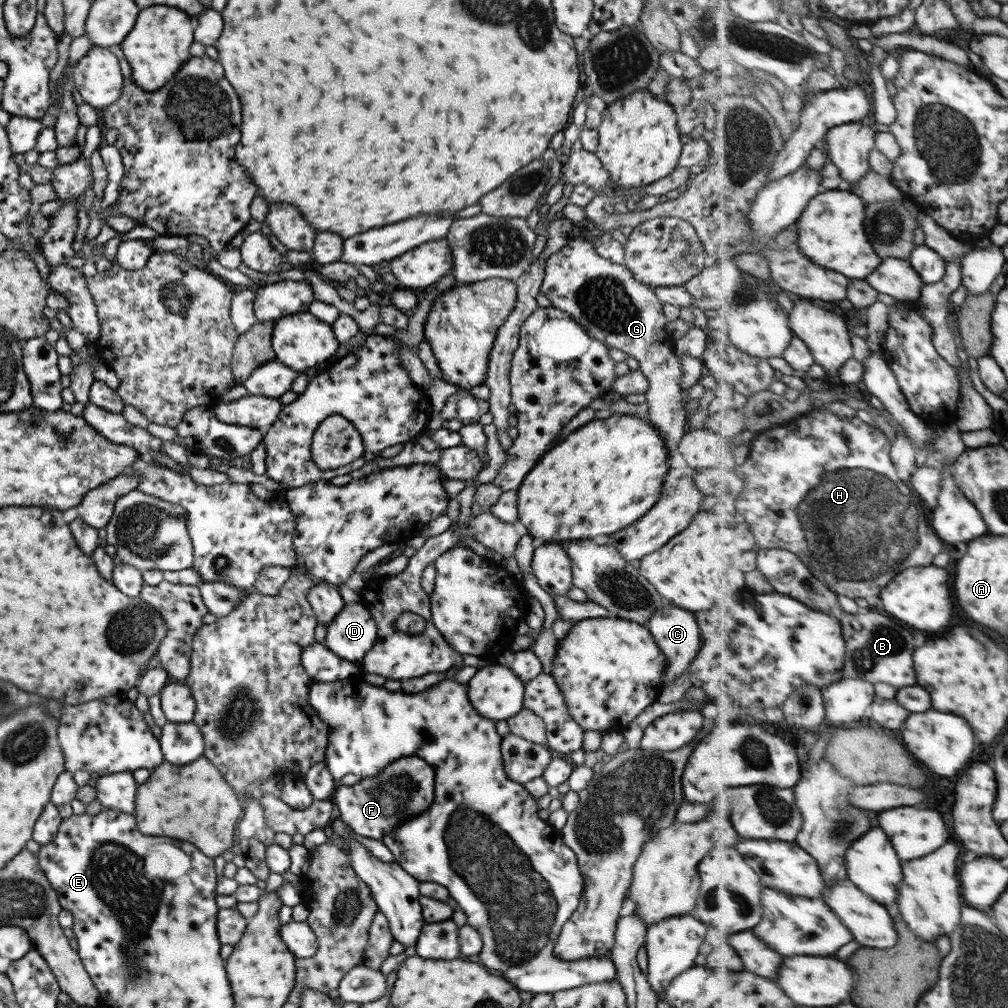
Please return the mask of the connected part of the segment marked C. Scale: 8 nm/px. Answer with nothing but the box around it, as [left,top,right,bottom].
[648,606,702,685]

